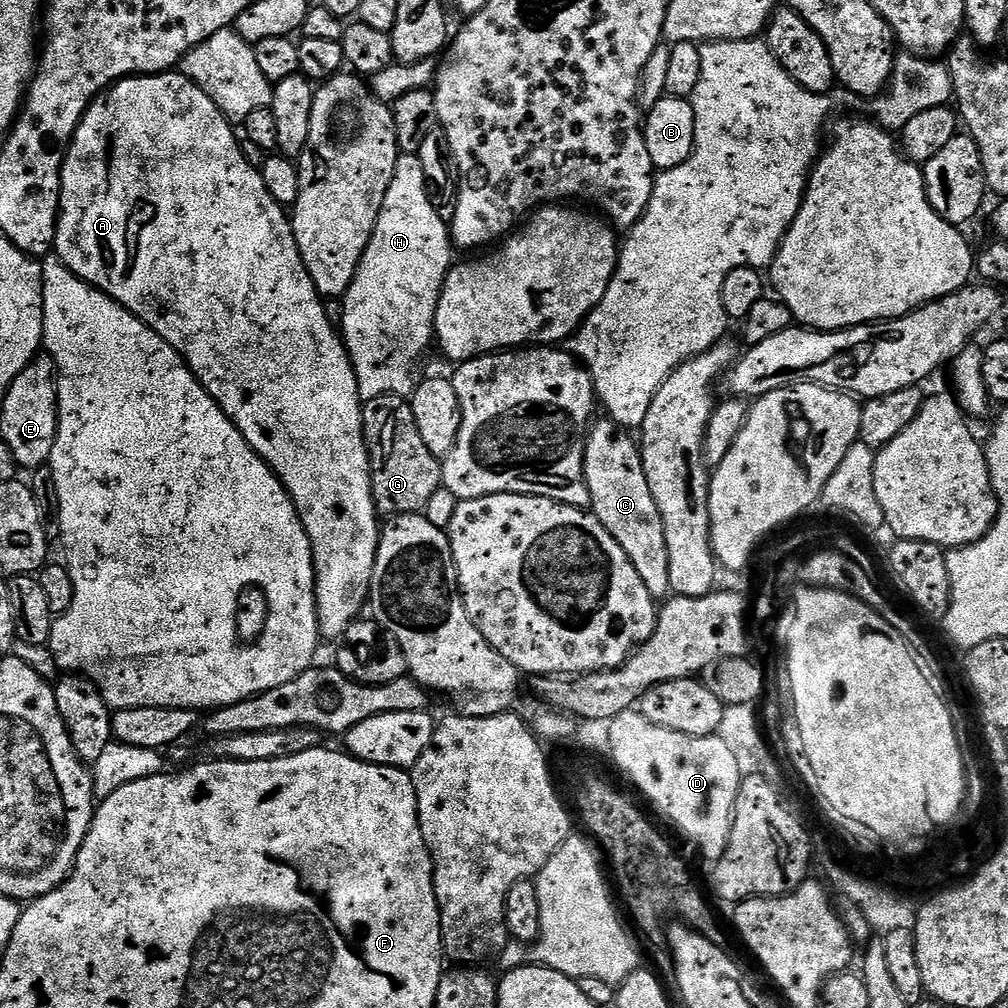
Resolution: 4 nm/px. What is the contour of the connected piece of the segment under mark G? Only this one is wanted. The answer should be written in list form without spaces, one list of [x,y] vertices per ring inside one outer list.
[[[396,395],[365,403],[364,437],[372,459],[372,493],[377,513],[384,518],[423,513],[430,498],[442,487],[444,470],[441,457],[430,454],[426,442],[422,442],[422,434],[418,434],[411,403]]]

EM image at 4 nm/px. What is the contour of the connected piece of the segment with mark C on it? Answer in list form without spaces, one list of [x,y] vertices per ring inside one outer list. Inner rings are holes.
[[[597,419],[593,423],[584,451],[584,477],[592,499],[590,508],[602,522],[602,526],[610,530],[618,546],[626,550],[630,562],[638,570],[638,576],[642,578],[642,582],[646,582],[646,590],[650,590],[653,600],[660,602],[672,592],[670,554],[666,548],[662,514],[658,510],[654,494],[650,494],[650,482],[646,482],[640,446],[633,433],[618,430],[611,419],[603,419]]]

